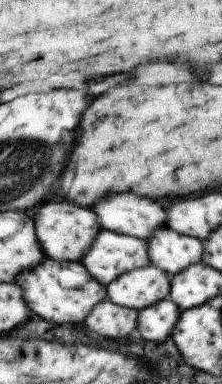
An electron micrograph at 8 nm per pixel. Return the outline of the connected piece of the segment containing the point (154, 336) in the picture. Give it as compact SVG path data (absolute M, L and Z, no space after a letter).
M163 299L136 313L137 329L144 340L159 345L171 336L173 327L179 321L180 311L172 300Z

